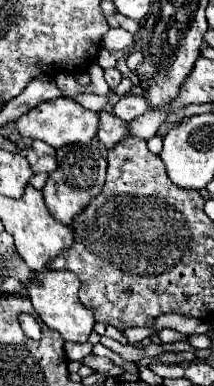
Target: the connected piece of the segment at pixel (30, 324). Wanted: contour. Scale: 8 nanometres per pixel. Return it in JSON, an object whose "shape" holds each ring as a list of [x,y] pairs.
{"shape":[[[23,313],[23,314],[20,314],[18,319],[26,336],[34,340],[40,339],[41,328],[33,316]]]}

